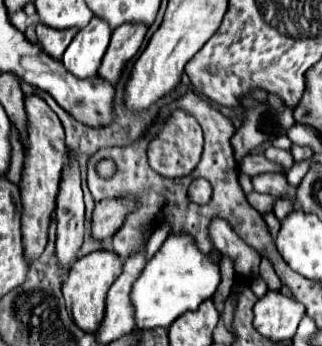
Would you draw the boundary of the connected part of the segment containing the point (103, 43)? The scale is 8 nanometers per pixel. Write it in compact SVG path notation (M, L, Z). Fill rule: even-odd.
M93 17L85 29L81 29L63 55L65 67L79 79L97 75L101 59L109 47L111 27L103 19Z

